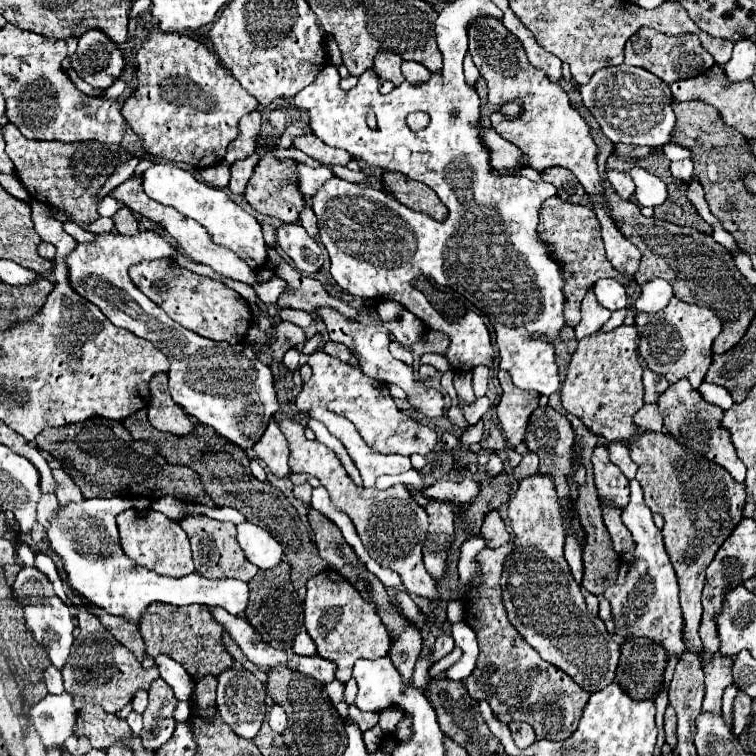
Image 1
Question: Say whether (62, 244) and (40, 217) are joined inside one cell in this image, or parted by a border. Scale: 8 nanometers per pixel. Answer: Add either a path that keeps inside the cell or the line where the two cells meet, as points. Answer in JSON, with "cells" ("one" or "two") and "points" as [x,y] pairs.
{"cells":"one","points":[[64,241]]}

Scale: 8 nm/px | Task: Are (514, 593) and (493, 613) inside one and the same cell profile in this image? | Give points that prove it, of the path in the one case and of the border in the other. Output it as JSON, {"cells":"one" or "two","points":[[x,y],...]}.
{"cells":"two","points":[[513,544],[513,552],[504,562],[503,576],[500,580],[503,607],[506,609],[510,624],[516,628],[518,634],[546,662],[554,666]]}

